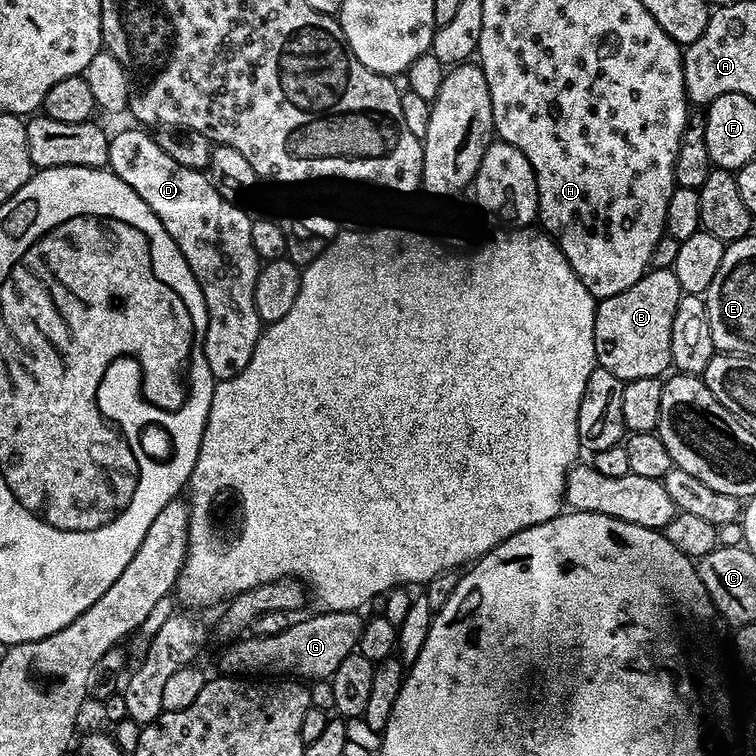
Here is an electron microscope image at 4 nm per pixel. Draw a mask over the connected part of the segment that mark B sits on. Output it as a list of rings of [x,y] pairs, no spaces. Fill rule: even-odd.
[[[653,267],[642,278],[638,278],[638,282],[630,286],[630,290],[622,290],[622,294],[614,294],[599,301],[594,318],[594,354],[597,365],[610,370],[614,378],[625,382],[634,378],[663,377],[672,368],[670,330],[674,327],[674,310],[678,310],[681,295],[678,278],[671,268]]]

